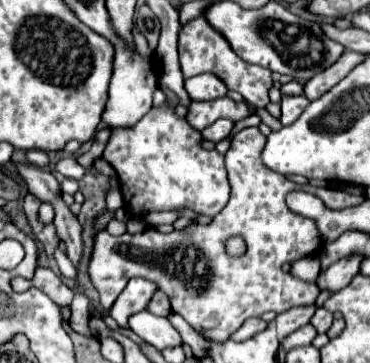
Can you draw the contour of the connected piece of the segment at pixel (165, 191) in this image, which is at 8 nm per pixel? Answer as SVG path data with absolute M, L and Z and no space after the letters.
M167 91L169 107L151 109L135 127L113 129L103 159L109 161L117 173L119 189L123 195L123 207L129 217L139 219L155 211L191 209L201 215L217 215L229 197L227 171L223 157L213 149L205 151L199 147L201 135L195 131L185 117L175 115L177 97Z

